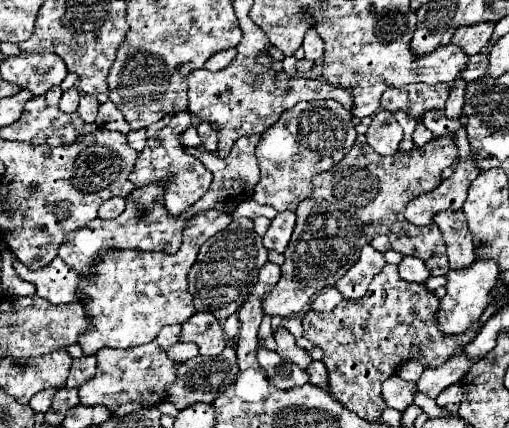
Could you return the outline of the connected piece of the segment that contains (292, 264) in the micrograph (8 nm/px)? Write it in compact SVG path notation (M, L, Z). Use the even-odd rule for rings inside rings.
M450 136L414 146L412 154L406 156L382 156L372 146L356 142L340 164L314 178L314 194L296 208L296 228L284 252L282 278L262 300L264 314L290 318L302 312L318 292L334 286L356 264L362 246L378 235L387 235L392 249L402 256L420 258L432 276L446 276L448 258L440 228L436 224L408 224L404 208L418 194L434 190L442 182L440 172L456 158L458 150ZM354 200L366 200L366 204L354 204Z

